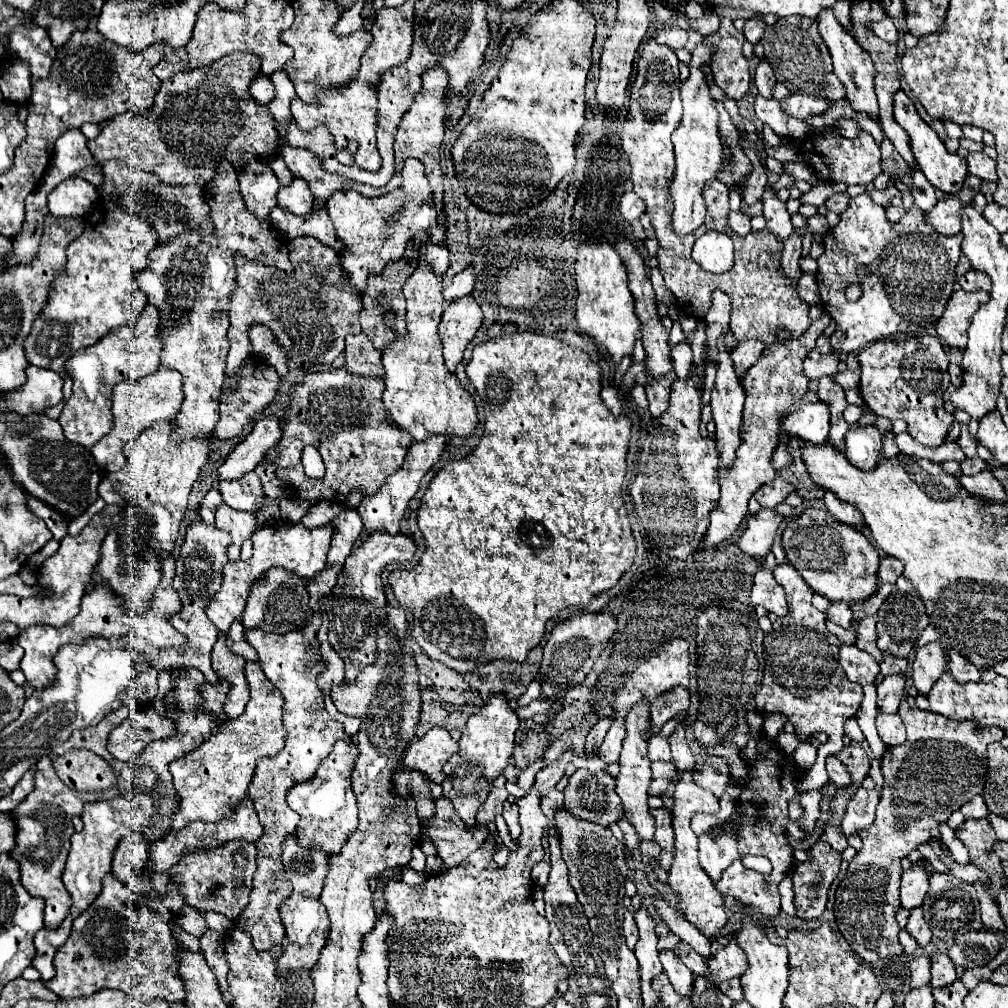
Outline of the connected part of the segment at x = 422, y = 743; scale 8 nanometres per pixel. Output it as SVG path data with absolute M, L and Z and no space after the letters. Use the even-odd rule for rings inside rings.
M444 728L428 730L420 740L412 742L404 752L404 766L410 770L420 770L432 782L444 782L442 766L452 754L458 752L458 742Z

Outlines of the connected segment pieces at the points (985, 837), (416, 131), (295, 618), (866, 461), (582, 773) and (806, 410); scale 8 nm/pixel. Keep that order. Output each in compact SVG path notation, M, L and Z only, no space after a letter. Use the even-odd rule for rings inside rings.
M968 818L962 824L962 828L956 830L956 836L968 848L970 862L990 874L992 884L988 884L986 890L992 898L996 898L1002 884L1006 882L1006 878L1004 878L1004 872L1000 866L1000 858L994 854L994 848L992 848L996 842L996 834L992 832L988 820L986 818L980 818L980 820Z
M430 68L428 72L424 72L422 76L422 92L416 94L414 104L410 106L410 110L402 116L400 124L398 124L398 132L396 132L396 140L394 140L394 154L396 154L396 162L406 160L408 156L418 158L420 162L426 162L426 170L430 187L434 196L438 200L438 210L443 202L443 185L440 172L440 146L444 140L444 118L446 118L446 88L448 88L448 72L444 72L442 68ZM437 166L437 170L434 167ZM433 172L433 175L430 175Z
M272 568L266 572L264 580L258 580L254 584L248 604L244 610L242 626L244 628L260 628L274 634L286 634L290 630L298 630L304 624L310 622L312 610L308 608L308 592L306 592L308 580L292 576L292 572L286 572L284 568Z
M852 426L844 436L844 444L844 456L852 466L866 472L876 468L882 450L882 440L880 432L876 432L874 426Z
M576 770L564 788L564 808L576 818L610 826L622 818L614 778L604 770Z
M822 402L804 404L802 408L788 414L782 422L782 436L776 452L772 454L772 466L778 470L788 468L786 464L786 442L790 438L798 438L806 444L824 444L830 430L830 412Z

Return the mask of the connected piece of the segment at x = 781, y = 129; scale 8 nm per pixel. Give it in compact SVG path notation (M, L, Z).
M758 94L758 96L756 96L756 102L754 102L754 110L756 110L756 116L758 116L766 126L770 126L780 138L790 140L788 126L786 126L788 116L782 112L778 100L774 100L774 98L766 100L764 96Z

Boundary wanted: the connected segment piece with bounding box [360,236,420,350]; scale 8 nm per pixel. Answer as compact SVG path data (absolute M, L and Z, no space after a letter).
M414 236L414 238L408 242L408 248L406 248L406 252L404 252L404 256L402 256L400 260L388 262L386 268L384 268L384 272L380 272L380 274L376 274L376 276L368 276L368 284L366 284L364 292L362 292L364 308L362 308L362 312L360 312L360 324L362 324L362 332L376 344L378 350L382 350L388 340L394 340L394 338L398 336L394 328L388 328L388 326L384 324L384 314L390 312L390 310L392 310L396 316L404 312L402 284L404 284L404 280L406 280L406 278L416 270L416 266L418 266L418 250L420 250L420 240Z

